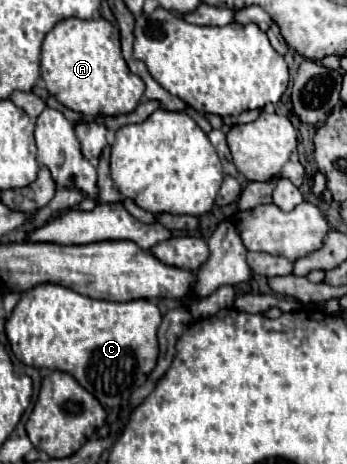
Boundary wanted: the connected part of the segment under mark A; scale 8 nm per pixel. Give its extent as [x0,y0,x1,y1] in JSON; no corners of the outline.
[41,17,145,117]

